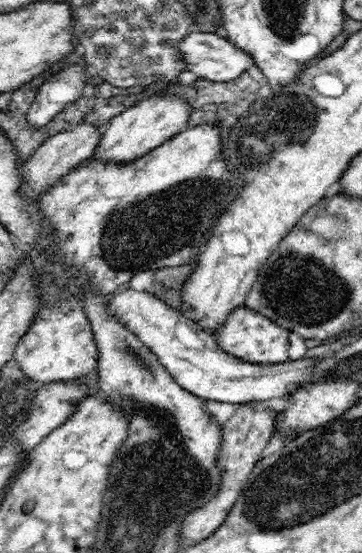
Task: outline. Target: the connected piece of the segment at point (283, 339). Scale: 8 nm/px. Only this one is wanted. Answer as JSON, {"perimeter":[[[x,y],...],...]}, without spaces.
{"perimeter":[[[246,306],[234,308],[226,322],[216,330],[214,338],[220,347],[228,354],[237,356],[240,360],[252,364],[278,364],[288,360],[288,335],[287,328],[274,324],[266,316],[262,316]]]}

